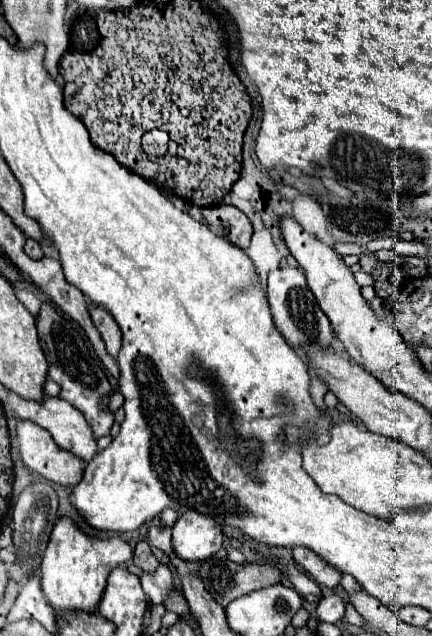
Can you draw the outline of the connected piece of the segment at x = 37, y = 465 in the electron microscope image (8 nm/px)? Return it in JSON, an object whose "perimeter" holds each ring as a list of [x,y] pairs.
{"perimeter":[[[17,422],[17,442],[23,464],[31,472],[63,486],[75,486],[83,476],[83,460],[59,448],[51,434],[35,422]]]}

